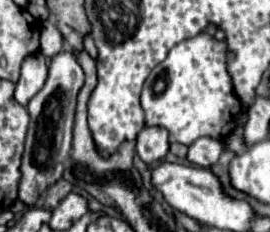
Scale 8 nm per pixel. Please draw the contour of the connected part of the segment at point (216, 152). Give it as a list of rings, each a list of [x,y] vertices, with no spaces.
[[[199,138],[197,142],[193,142],[189,146],[189,154],[187,154],[187,160],[195,166],[201,166],[201,168],[211,168],[219,156],[221,156],[223,148],[221,148],[221,142],[219,140],[213,140],[213,138]]]

